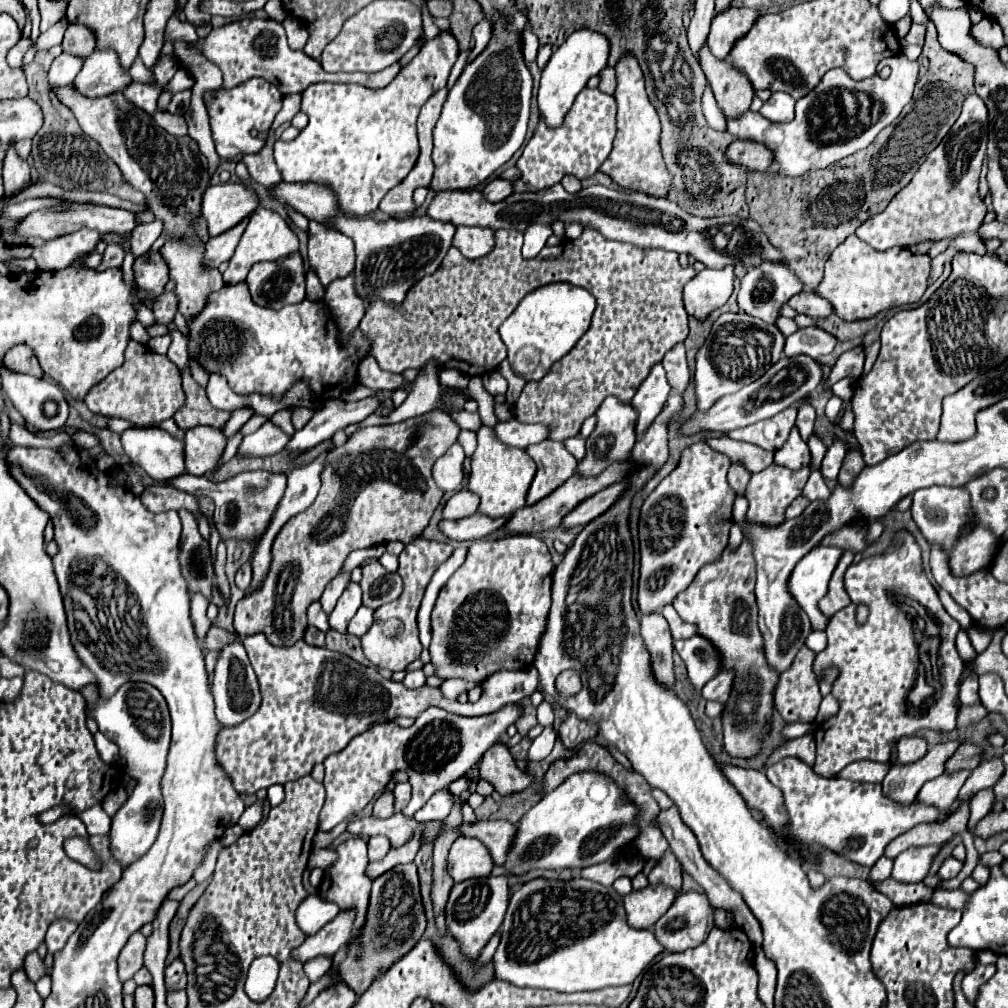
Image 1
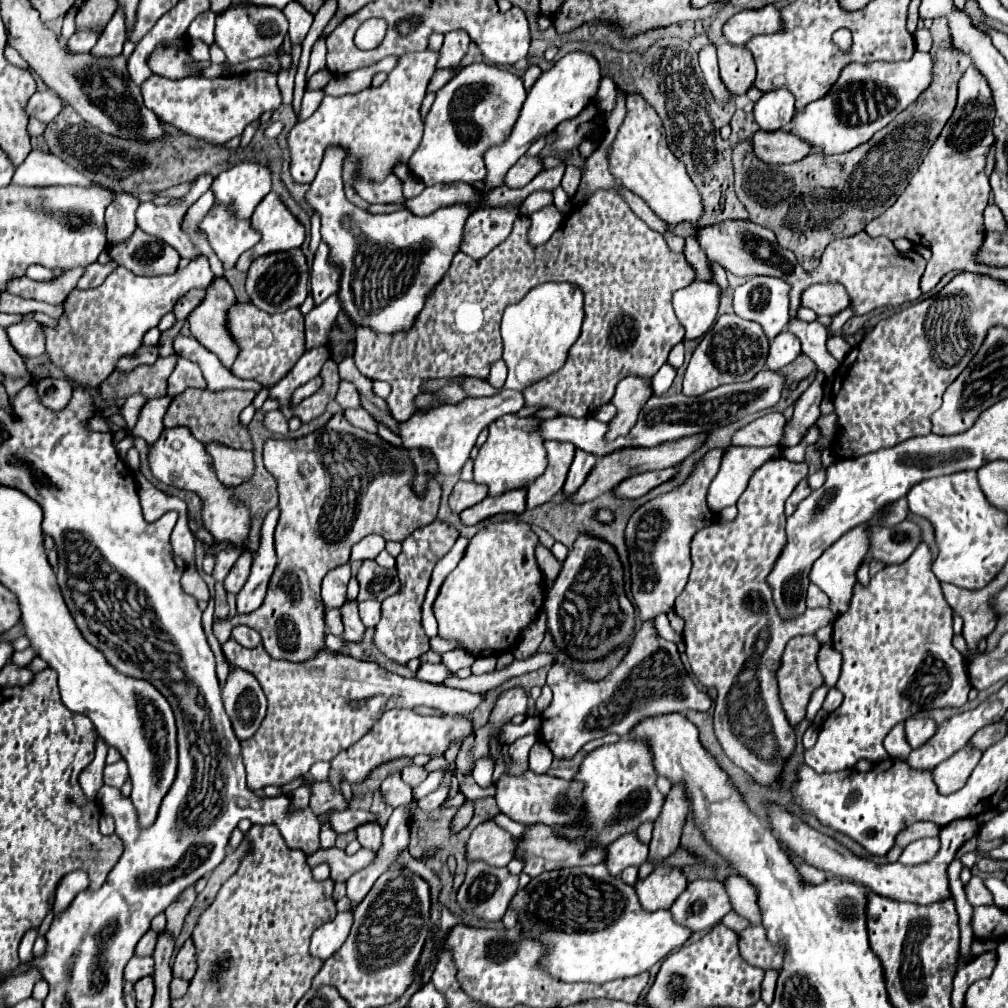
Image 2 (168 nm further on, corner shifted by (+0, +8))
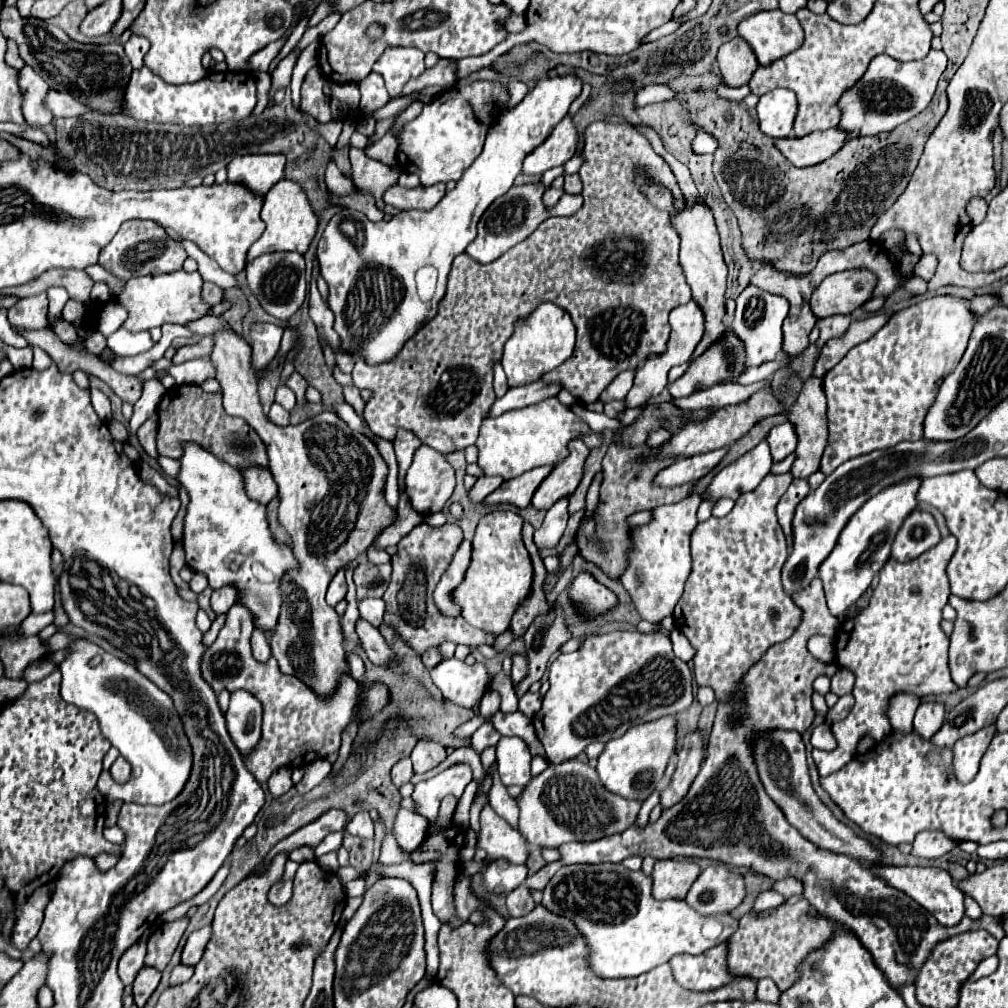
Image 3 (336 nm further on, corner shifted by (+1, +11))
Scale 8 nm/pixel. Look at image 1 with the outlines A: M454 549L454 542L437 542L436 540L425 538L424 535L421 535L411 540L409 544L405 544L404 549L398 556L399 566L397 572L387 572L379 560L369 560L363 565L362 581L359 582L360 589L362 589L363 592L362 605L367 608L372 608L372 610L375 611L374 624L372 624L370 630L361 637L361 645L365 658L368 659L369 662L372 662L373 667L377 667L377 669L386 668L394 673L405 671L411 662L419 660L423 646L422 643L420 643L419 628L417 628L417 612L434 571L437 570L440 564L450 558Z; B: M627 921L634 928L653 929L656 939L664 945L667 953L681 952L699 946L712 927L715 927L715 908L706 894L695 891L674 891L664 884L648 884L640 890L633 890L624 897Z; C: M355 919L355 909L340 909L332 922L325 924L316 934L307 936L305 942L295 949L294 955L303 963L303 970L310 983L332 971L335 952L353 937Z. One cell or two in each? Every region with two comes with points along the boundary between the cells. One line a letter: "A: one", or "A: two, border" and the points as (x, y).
A: two, border (396, 573), (402, 580), (401, 594), (397, 599), (383, 603), (375, 611)
B: two, border (679, 891), (666, 911), (653, 924), (653, 928)
C: two, border (331, 958), (327, 955), (316, 955), (303, 963)

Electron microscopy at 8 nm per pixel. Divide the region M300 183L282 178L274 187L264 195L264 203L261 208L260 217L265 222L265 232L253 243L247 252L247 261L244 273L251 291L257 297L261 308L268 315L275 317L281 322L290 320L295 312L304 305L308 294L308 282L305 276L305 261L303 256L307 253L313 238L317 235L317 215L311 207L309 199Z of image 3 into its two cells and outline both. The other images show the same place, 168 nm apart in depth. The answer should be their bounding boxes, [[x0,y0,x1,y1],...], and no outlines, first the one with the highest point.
[[247,178,317,261],[244,251,308,322]]

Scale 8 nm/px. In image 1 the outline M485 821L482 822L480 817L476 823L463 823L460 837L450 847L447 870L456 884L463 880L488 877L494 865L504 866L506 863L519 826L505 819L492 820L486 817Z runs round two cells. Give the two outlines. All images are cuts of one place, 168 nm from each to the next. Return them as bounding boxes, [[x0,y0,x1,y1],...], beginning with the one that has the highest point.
[[461,817,519,866],[447,835,494,884]]

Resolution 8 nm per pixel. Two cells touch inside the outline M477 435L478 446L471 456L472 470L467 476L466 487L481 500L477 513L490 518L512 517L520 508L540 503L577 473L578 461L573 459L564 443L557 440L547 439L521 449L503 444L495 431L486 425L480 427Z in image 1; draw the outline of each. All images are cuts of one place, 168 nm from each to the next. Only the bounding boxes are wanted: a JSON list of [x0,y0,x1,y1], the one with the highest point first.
[[466,425,537,518],[525,440,578,506]]

